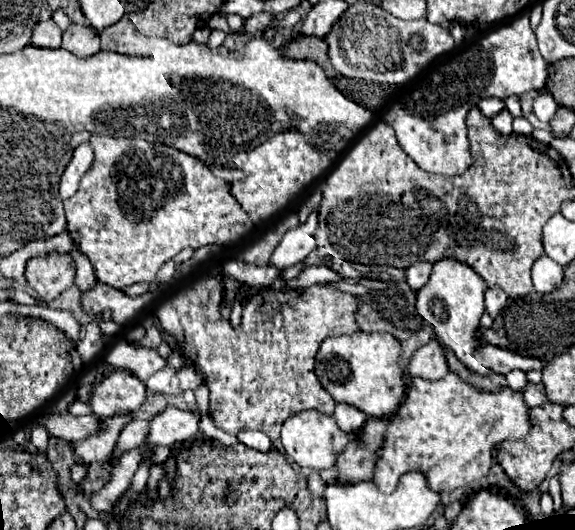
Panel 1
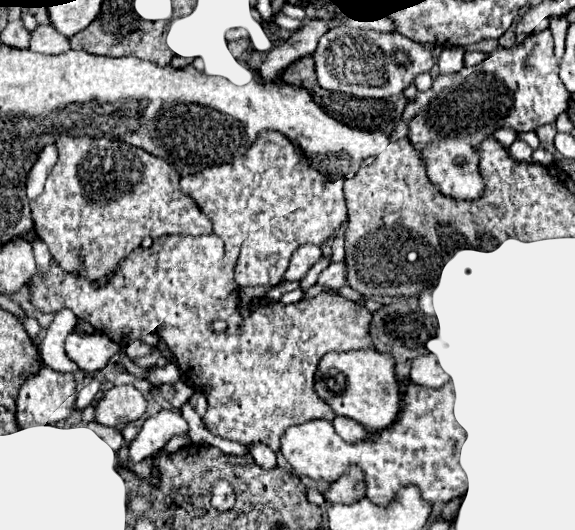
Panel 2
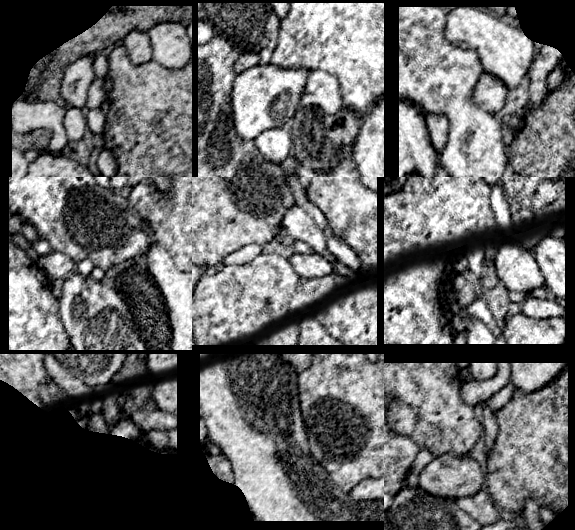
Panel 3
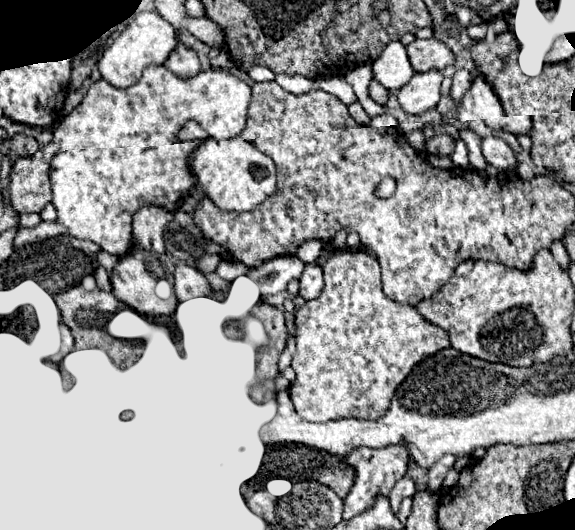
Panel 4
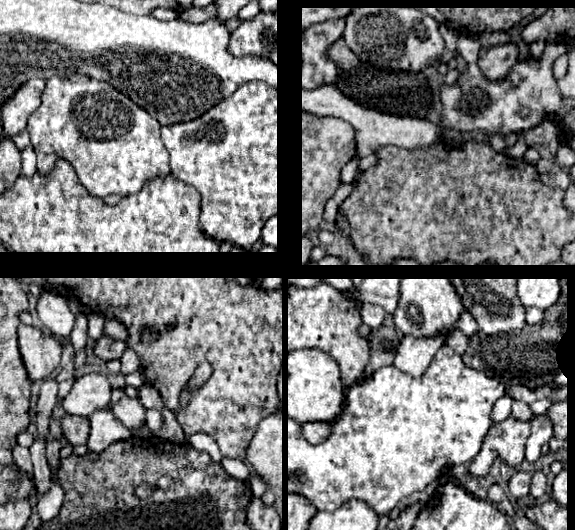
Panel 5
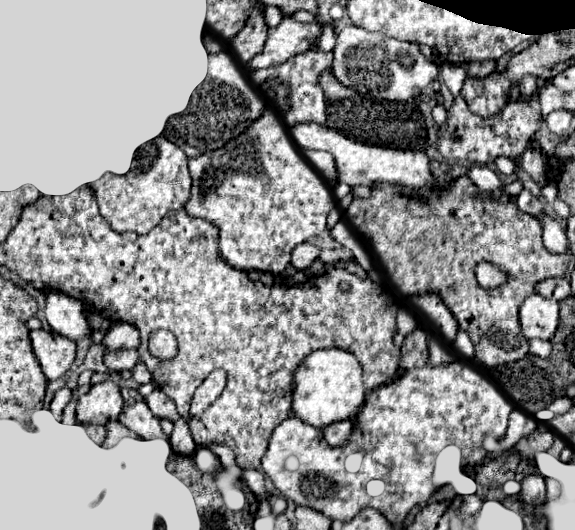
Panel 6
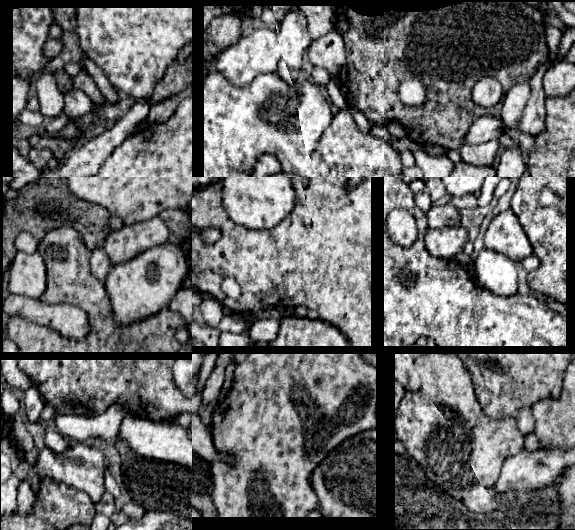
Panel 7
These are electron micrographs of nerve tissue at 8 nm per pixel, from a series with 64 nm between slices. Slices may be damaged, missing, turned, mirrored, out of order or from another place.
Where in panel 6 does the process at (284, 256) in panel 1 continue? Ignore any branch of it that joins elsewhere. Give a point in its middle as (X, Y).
(305, 255)

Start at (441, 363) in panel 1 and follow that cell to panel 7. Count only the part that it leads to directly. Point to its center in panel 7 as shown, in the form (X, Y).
(129, 240)

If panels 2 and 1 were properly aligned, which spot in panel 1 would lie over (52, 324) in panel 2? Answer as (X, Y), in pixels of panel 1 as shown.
(91, 329)

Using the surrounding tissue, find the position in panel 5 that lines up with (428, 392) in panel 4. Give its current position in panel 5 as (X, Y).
(198, 88)

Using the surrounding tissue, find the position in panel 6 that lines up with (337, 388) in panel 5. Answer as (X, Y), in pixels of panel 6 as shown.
(362, 388)

